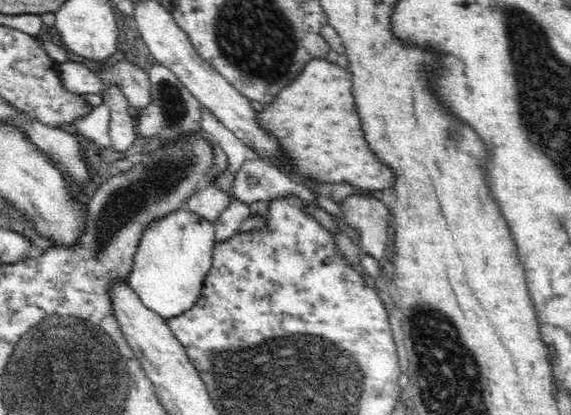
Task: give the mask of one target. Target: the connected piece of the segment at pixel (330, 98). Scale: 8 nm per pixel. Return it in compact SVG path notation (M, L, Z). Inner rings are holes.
M324 58L305 62L301 74L277 94L275 104L259 112L256 126L272 136L278 146L277 162L273 166L292 172L304 182L349 182L367 192L385 190L395 184L393 169L379 161L365 141L351 82L351 74L337 63Z

